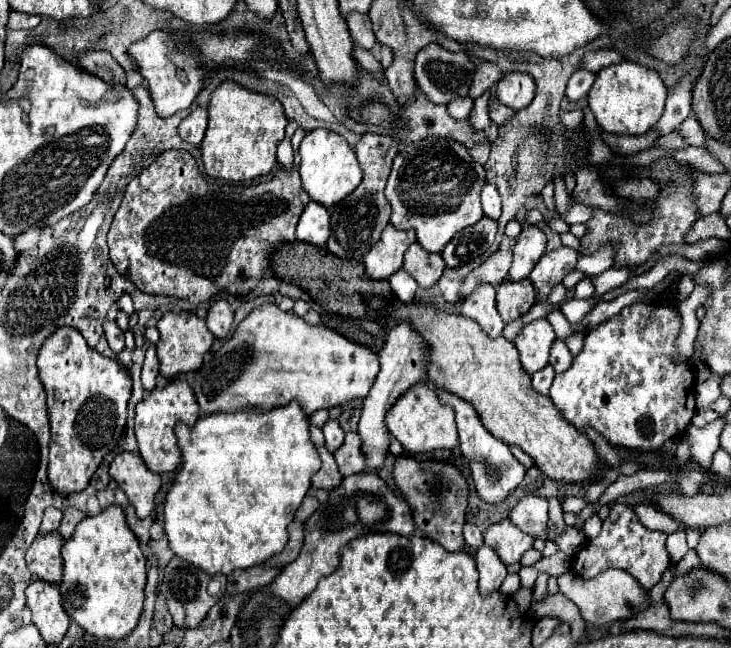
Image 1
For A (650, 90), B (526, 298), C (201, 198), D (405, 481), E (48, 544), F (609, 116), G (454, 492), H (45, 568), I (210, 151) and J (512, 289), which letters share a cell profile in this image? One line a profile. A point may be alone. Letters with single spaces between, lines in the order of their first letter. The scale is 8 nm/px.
A F
B J
C
D G
E H
I

